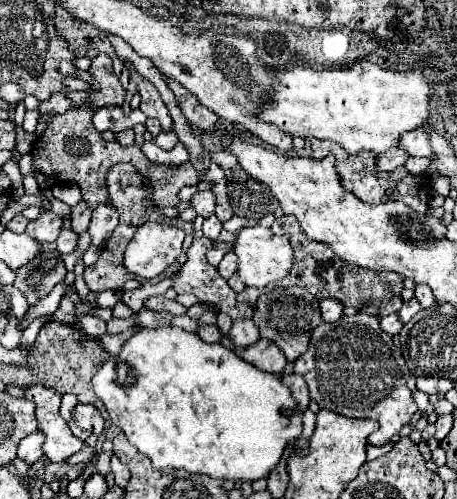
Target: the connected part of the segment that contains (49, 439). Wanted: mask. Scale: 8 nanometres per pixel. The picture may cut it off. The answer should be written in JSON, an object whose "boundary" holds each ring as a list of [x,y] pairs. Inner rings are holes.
{"boundary":[[[34,384],[26,388],[24,398],[36,404],[38,430],[46,436],[44,454],[50,458],[50,462],[68,462],[84,442],[70,432],[66,420],[60,416],[60,396],[56,390]]]}

